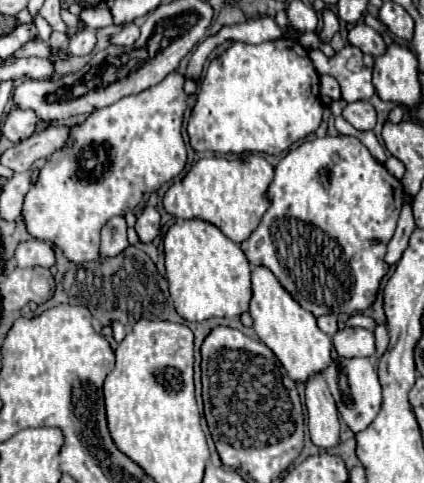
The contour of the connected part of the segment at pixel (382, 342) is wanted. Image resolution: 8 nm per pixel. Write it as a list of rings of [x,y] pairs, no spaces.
[[[379,324],[375,328],[375,340],[377,340],[377,352],[375,352],[375,358],[379,362],[379,358],[383,356],[383,352],[387,350],[387,344],[389,344],[389,334],[387,334],[387,328],[385,324]]]

